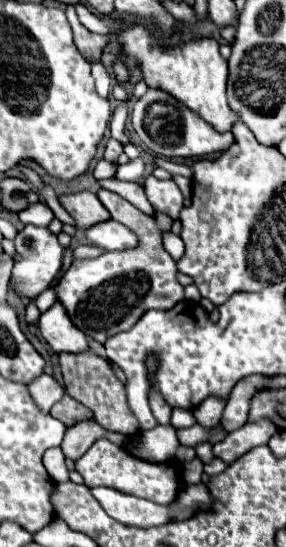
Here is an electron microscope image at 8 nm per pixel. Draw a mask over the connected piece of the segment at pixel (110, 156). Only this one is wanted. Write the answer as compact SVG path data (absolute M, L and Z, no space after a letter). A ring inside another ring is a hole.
M109 139L107 147L105 147L105 153L103 153L103 159L109 161L111 165L117 165L117 157L121 153L123 153L123 145L117 139Z

